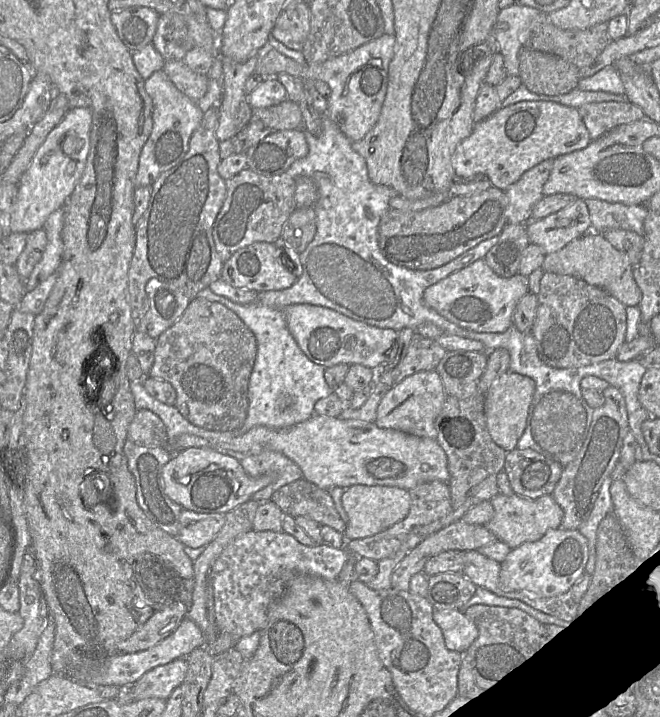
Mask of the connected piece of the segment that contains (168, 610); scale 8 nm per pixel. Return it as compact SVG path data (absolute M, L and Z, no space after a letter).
M175 600L154 614L130 637L121 642L117 653L135 653L157 645L179 627L188 615L188 607L181 600Z

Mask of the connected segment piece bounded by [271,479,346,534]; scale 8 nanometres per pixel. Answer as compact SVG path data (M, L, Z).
M305 479L282 486L274 492L271 500L284 514L312 519L342 534L346 530L346 524L336 510L329 491Z

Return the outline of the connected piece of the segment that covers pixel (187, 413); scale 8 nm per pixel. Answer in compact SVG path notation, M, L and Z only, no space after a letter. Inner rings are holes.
M200 296L191 300L183 316L156 339L155 358L149 376L170 383L176 391L176 408L193 425L213 431L236 431L247 417L249 380L257 355L251 330L230 309Z

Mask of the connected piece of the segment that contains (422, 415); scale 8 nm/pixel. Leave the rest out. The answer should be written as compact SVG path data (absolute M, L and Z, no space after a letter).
M436 370L421 371L404 378L381 399L374 423L379 428L437 440L435 421L445 400L444 386Z

